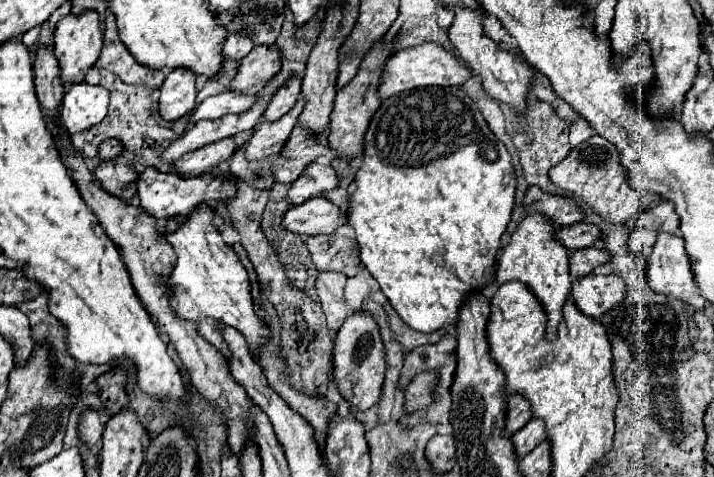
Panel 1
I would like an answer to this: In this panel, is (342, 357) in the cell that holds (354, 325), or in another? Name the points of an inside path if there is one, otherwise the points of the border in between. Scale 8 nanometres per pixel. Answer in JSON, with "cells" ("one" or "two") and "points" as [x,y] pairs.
{"cells":"one","points":[[348,339],[345,357]]}

